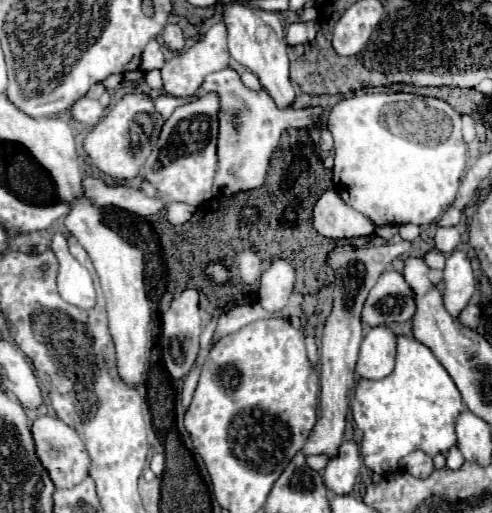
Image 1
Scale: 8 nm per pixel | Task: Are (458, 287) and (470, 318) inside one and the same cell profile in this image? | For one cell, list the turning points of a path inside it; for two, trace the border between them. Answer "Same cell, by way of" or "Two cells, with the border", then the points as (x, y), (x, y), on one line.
Two cells, with the border (459, 319), (462, 310), (464, 310), (464, 308), (470, 302), (472, 302)

